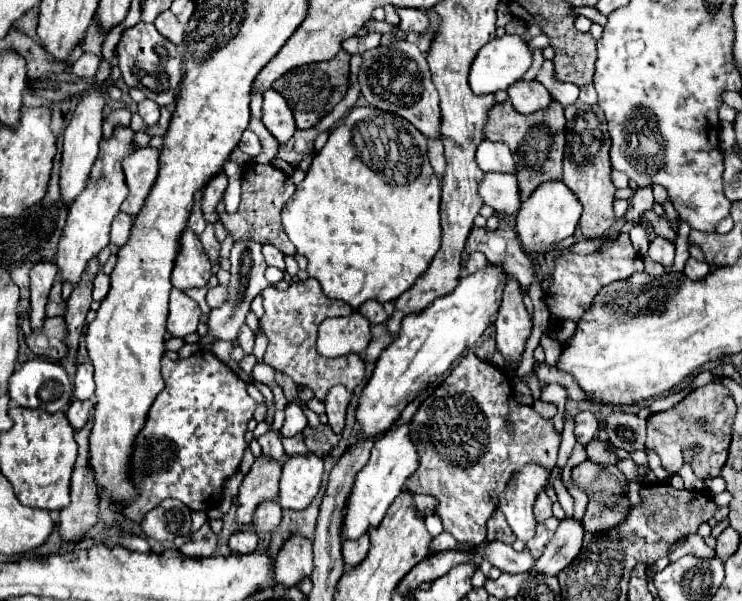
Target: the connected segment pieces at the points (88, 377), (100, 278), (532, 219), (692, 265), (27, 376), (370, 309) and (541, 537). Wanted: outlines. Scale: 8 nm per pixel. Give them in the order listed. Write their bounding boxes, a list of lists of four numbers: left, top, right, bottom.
[[74,362,94,400],[94,272,110,302],[516,182,580,256],[684,258,710,280],[8,360,72,412],[358,300,388,324],[526,524,550,558]]

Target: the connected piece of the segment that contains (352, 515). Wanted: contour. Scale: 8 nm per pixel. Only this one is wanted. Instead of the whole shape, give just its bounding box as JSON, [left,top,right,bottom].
[340,426,418,542]

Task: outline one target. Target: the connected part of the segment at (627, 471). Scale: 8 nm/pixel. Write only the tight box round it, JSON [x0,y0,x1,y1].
[618,458,638,481]

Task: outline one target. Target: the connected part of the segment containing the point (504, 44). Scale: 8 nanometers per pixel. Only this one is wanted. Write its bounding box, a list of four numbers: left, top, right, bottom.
[470,34,532,94]

